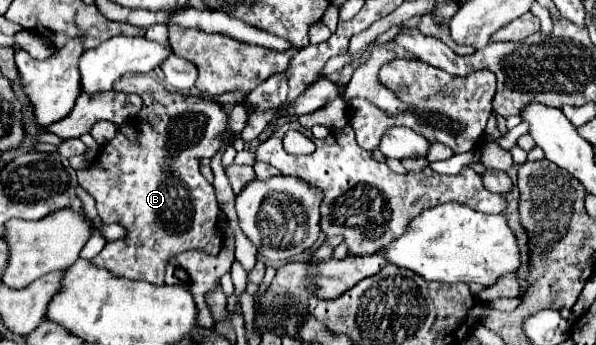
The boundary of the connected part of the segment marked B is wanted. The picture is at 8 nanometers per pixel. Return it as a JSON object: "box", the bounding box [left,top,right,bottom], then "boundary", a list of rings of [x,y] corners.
{"box":[77,75,235,285],"boundary":[[[127,75],[121,77],[115,87],[123,93],[139,93],[143,97],[143,109],[139,113],[141,127],[139,143],[133,145],[121,131],[103,147],[103,153],[91,163],[87,171],[77,171],[79,185],[95,199],[97,215],[103,223],[121,223],[129,229],[127,239],[107,243],[105,249],[91,259],[95,267],[111,271],[115,277],[125,279],[141,279],[153,285],[163,283],[165,269],[173,257],[187,249],[201,249],[209,255],[217,255],[221,251],[221,231],[217,227],[219,205],[215,199],[215,191],[211,183],[203,179],[199,173],[199,159],[213,157],[223,147],[223,133],[227,133],[229,143],[233,143],[235,133],[229,129],[229,115],[223,105],[209,97],[195,97],[177,91],[169,91],[151,75]]]}

